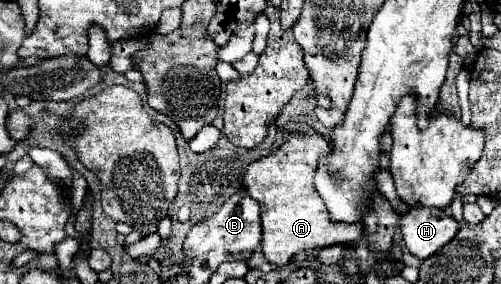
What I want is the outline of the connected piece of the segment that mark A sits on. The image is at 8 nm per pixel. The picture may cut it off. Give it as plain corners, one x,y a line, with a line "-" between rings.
292,132
284,144
270,156
260,158
248,166
242,176
242,184
258,204
262,222
262,252
270,264
286,266
290,258
302,250
326,248
334,244
352,244
364,236
362,224
332,224
328,220
328,210
316,190
312,188
312,178
318,160
328,154
328,138
314,134

